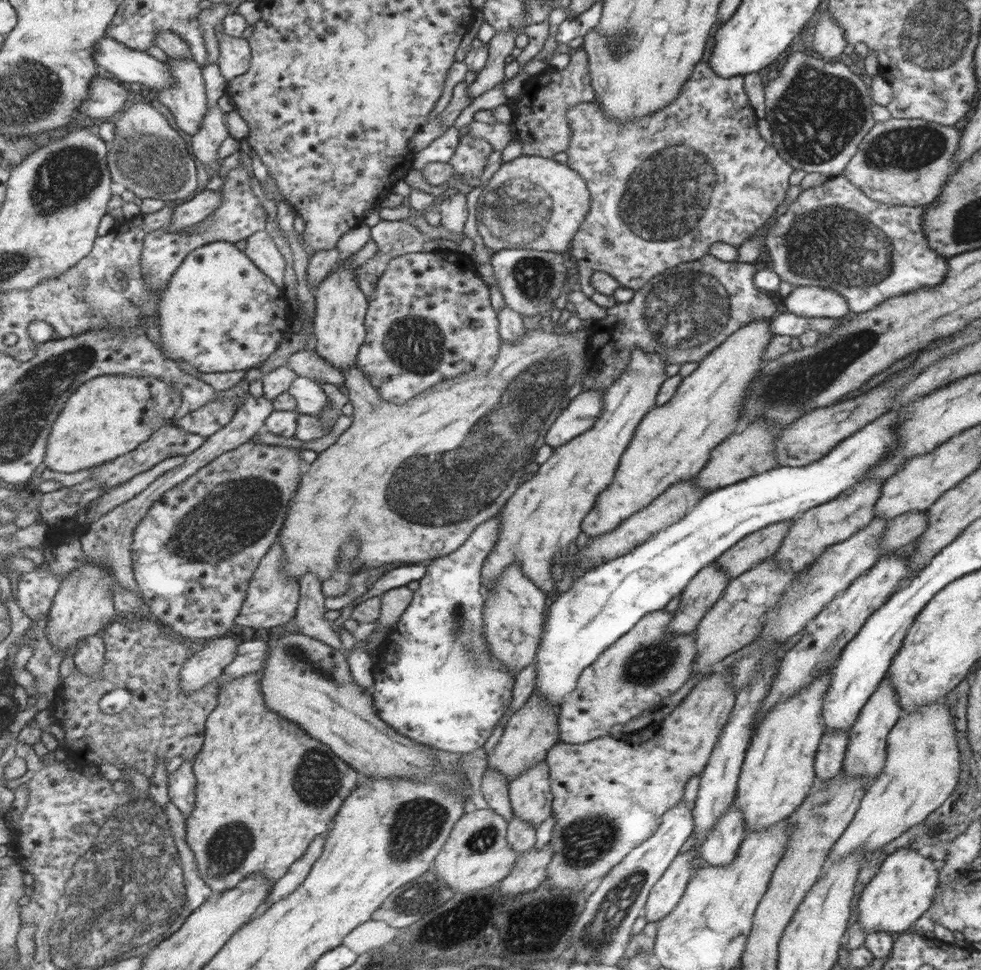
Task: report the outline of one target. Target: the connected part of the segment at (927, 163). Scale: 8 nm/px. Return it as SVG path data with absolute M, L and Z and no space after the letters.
M889 117L883 122L873 123L858 144L858 151L839 175L846 178L851 185L855 185L855 188L875 203L887 204L891 207L929 206L929 204L933 204L933 200L938 197L950 177L950 162L954 159L954 152L958 150L959 139L961 139L961 132L952 126L911 117L908 119Z

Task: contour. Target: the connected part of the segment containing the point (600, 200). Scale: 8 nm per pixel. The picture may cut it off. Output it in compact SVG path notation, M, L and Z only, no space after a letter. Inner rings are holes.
M699 63L667 108L651 116L634 121L608 119L593 101L574 104L567 110L566 119L573 134L565 150L566 163L583 176L583 181L587 180L586 188L591 188L593 204L587 224L579 228L579 236L575 236L570 252L577 268L580 291L588 300L603 306L603 294L589 284L593 272L605 272L619 287L636 291L655 275L702 258L715 243L723 242L735 248L747 244L755 237L755 232L783 208L787 192L791 192L795 168L771 143L759 138L755 128L757 118L741 84L741 76L720 77L707 63ZM635 162L641 162L641 166L633 170Z

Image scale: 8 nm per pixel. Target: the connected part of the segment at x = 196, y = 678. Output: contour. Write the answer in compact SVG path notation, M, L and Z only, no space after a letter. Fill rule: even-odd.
M221 637L211 639L202 650L194 653L179 672L183 694L202 691L217 681L227 666L237 659L239 645L237 638Z

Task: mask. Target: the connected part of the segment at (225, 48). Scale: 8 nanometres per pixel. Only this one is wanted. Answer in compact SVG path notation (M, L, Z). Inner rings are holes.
M222 31L217 34L219 46L218 65L227 80L245 74L252 65L252 48L249 39L231 36Z

